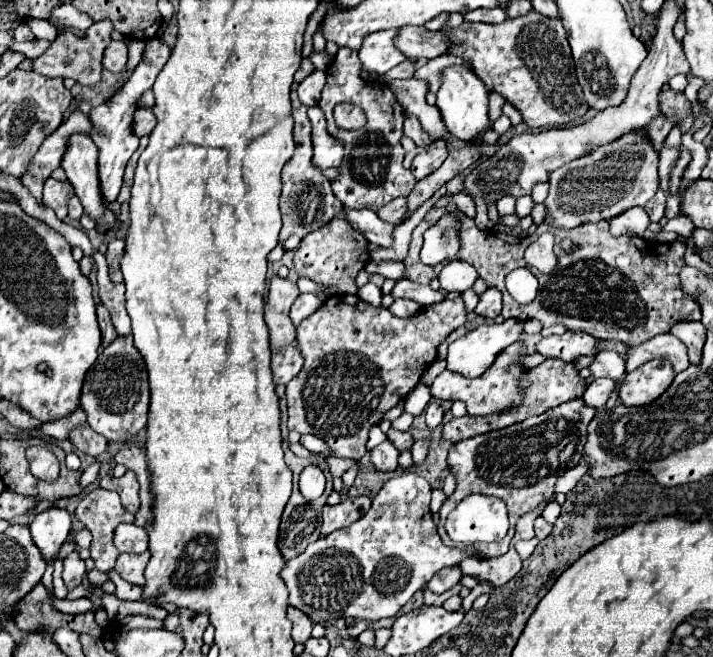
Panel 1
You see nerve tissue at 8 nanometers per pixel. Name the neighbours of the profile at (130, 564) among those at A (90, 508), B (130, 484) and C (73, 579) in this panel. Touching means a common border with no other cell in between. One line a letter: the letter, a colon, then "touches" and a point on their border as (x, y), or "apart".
A: touches (116, 561)
B: apart
C: apart

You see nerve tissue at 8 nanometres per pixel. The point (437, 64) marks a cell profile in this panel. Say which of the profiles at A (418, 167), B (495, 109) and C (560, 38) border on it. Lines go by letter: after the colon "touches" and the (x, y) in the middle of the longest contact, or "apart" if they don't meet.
A: apart
B: apart
C: touches (456, 56)

